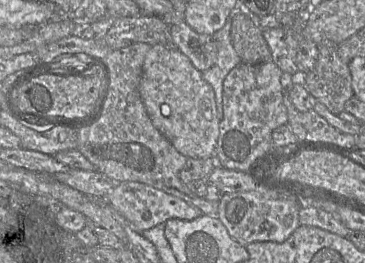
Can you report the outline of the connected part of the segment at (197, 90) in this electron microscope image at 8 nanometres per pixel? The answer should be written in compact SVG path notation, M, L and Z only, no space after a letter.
M160 44L150 47L143 63L139 94L152 124L178 152L187 158L208 158L215 155L219 120L214 90L203 78L202 72L178 48L168 49Z

